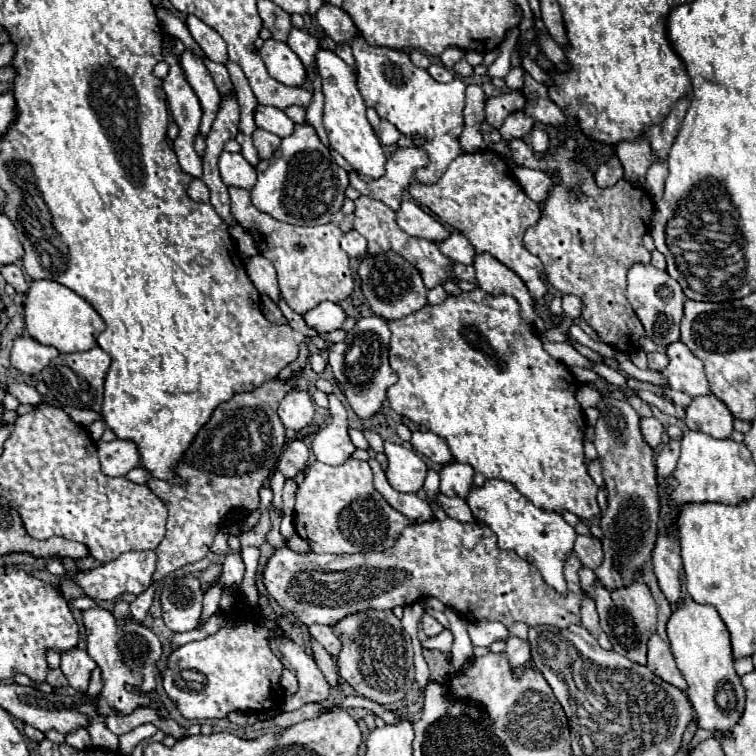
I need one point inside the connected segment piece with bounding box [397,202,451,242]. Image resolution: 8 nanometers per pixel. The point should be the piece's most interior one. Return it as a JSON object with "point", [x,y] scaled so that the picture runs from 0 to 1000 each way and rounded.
{"point":[545,288]}

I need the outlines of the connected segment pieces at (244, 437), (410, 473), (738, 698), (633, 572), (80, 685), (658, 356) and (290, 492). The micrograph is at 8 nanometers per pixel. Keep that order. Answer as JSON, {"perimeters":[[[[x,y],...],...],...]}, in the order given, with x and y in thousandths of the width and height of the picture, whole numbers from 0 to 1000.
{"perimeters":[[[[361,500],[332,519],[311,521],[306,529],[290,534],[231,619],[245,640],[226,640],[205,632],[197,635],[197,648],[208,653],[224,675],[221,704],[205,725],[208,754],[200,772],[171,799],[173,810],[168,817],[155,820],[157,828],[189,823],[202,796],[208,770],[224,757],[274,735],[282,709],[290,704],[290,690],[306,672],[335,677],[343,669],[343,646],[364,619],[377,590],[377,563],[366,550],[366,537],[382,516],[388,516],[385,505]]],[[[509,585],[509,603],[515,608],[512,635],[525,651],[552,651],[560,643],[567,619],[549,595]]],[[[914,791],[890,804],[882,825],[882,841],[898,889],[909,899],[909,923],[917,934],[925,963],[962,974],[978,955],[985,937],[985,910],[970,884],[964,836],[948,807],[935,799],[922,799]]],[[[798,524],[790,534],[792,556],[787,561],[787,593],[798,619],[803,646],[803,675],[795,683],[798,730],[800,741],[787,754],[795,775],[803,780],[827,778],[843,765],[843,757],[861,738],[872,706],[872,656],[869,656],[869,622],[864,614],[864,595],[848,579],[845,548],[829,529]]],[[[97,857],[97,860],[89,860],[89,862],[81,865],[81,886],[89,894],[91,907],[102,915],[115,913],[118,894],[120,894],[120,886],[126,881],[128,878],[123,876],[123,870],[112,860]]],[[[862,466],[856,468],[857,485],[864,489],[874,491],[884,483],[884,472],[880,467]]],[[[378,634],[376,646],[374,646],[374,679],[380,683],[385,683],[390,672],[392,652],[394,648],[394,642],[389,634]]]]}

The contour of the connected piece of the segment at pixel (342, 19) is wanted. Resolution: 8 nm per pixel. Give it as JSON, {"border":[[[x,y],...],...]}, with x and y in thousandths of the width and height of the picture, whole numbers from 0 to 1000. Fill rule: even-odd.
{"border":[[[427,8],[422,11],[422,16],[417,19],[419,32],[427,37],[427,42],[446,58],[456,58],[470,48],[470,32],[467,26],[459,21],[459,16],[454,16],[446,8]]]}

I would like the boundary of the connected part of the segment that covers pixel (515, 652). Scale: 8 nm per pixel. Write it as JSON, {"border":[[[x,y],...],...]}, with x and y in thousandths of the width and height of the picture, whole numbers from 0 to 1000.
{"border":[[[673,841],[671,844],[671,857],[668,857],[668,865],[673,870],[673,878],[679,884],[687,884],[692,878],[697,878],[702,873],[702,862],[700,862],[700,849],[697,847],[689,847],[684,841]]]}

